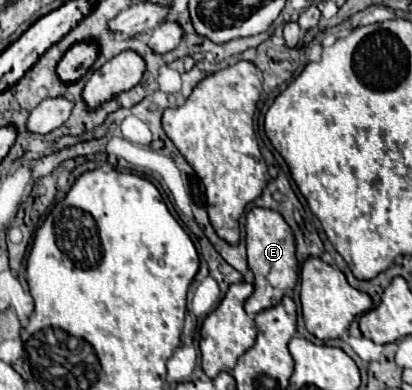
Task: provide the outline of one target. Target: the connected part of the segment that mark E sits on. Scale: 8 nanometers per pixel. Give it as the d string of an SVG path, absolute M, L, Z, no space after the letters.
M253 208L247 214L247 260L249 268L255 274L255 292L245 300L245 312L255 316L257 312L277 306L287 290L291 290L297 282L297 258L295 258L295 240L293 232L283 220L283 216L275 210Z

